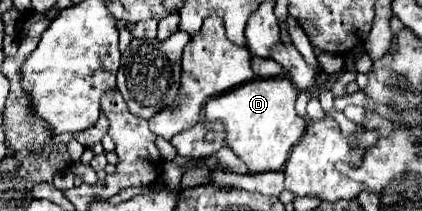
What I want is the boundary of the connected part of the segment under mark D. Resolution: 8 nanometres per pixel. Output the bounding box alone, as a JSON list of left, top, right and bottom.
[204,79,306,173]

